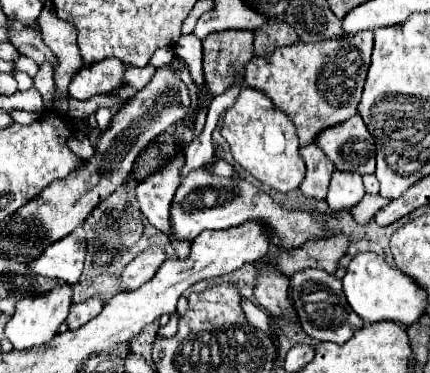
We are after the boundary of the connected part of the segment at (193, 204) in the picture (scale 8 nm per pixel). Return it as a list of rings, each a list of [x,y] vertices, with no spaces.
[[[193,170],[185,182],[175,192],[171,202],[171,222],[173,234],[171,242],[193,240],[203,230],[225,230],[231,226],[239,226],[247,220],[261,220],[271,230],[271,242],[275,246],[283,246],[287,250],[301,246],[309,238],[323,236],[323,224],[315,222],[315,218],[307,212],[287,212],[279,204],[275,204],[269,194],[249,184],[243,178],[219,178],[209,174],[207,170]]]

